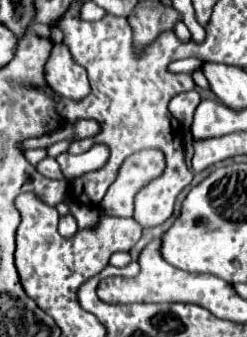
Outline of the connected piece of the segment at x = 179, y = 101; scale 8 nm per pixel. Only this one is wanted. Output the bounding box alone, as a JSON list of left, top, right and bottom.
[169,91,201,127]

